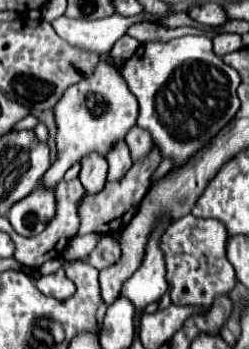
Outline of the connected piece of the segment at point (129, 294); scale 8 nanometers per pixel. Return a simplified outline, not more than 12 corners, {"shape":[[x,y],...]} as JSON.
{"shape":[[149,240],[143,264],[125,280],[121,296],[137,310],[167,292],[165,262],[157,246]]}

